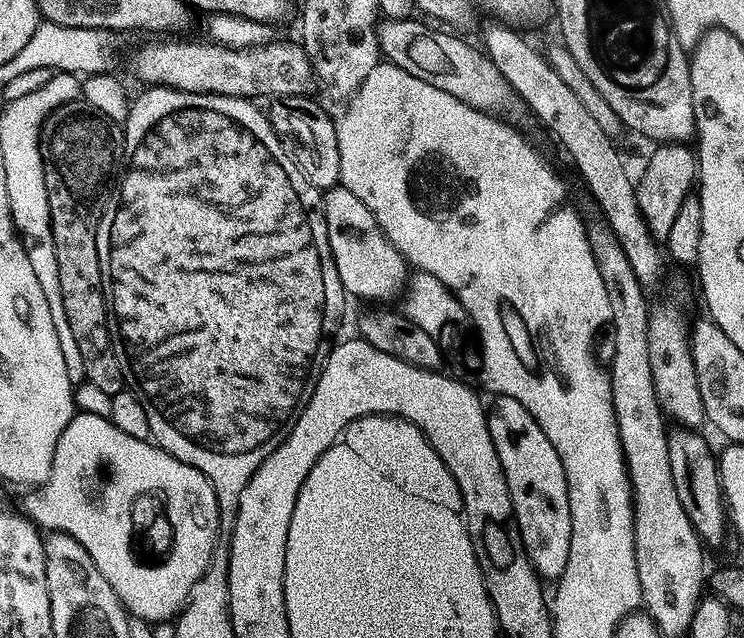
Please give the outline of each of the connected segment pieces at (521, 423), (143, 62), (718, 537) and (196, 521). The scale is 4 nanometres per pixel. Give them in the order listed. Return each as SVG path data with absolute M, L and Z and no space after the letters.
M496 396L493 404L487 405L488 429L490 438L494 442L494 450L498 450L498 462L502 462L502 474L506 478L506 486L512 503L512 514L516 517L516 525L524 543L526 554L545 581L559 580L562 570L566 570L566 562L570 554L570 502L568 501L568 487L566 474L562 470L562 462L558 458L558 450L538 426L538 422L530 414L528 404L521 398Z
M156 38L153 44L144 44L136 52L136 76L141 80L141 85L155 86L158 88L173 88L179 92L201 92L202 94L214 94L215 96L242 96L245 98L260 98L256 96L268 96L267 98L283 98L286 96L299 96L309 91L308 87L314 84L314 69L307 52L299 43L296 44L276 44L269 42L258 44L255 48L227 48L225 44L207 42L203 44L200 40L172 40L176 38Z
M676 428L669 433L667 454L670 458L671 477L678 493L678 500L697 536L707 547L723 544L728 531L728 511L720 484L719 463L707 440L695 429Z
M77 411L72 421L66 426L66 430L62 430L62 438L58 438L58 446L54 446L54 462L50 466L48 479L35 490L25 492L28 493L24 496L23 515L27 516L37 529L43 530L45 533L65 532L70 538L80 542L86 550L86 554L90 554L94 566L98 566L102 578L106 578L106 582L110 582L110 586L121 604L137 620L155 622L155 620L169 619L168 621L171 621L179 613L188 600L190 590L204 577L208 563L212 561L212 554L218 547L216 535L222 532L218 498L214 494L214 486L206 478L206 474L202 474L194 466L174 458L170 453L163 452L155 443L130 438L130 434L122 434L122 430L118 430L118 426L114 426L107 415L101 413L99 416L96 412Z

